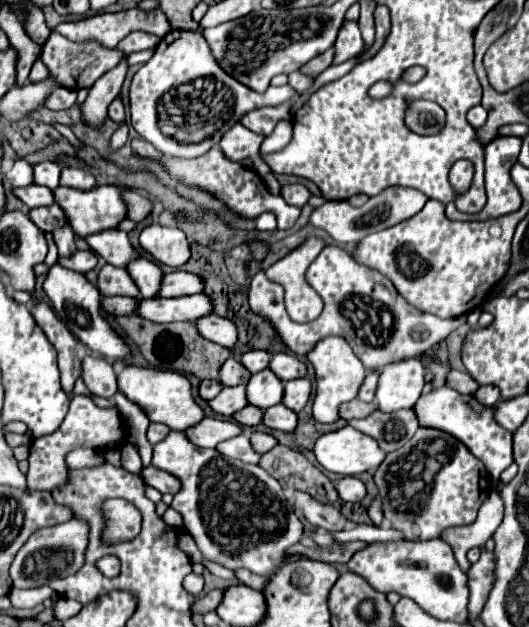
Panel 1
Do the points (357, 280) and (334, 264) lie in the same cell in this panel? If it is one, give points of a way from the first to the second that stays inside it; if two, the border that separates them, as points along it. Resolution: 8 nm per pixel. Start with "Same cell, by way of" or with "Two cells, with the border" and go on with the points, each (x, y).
Same cell, by way of (346, 267)

